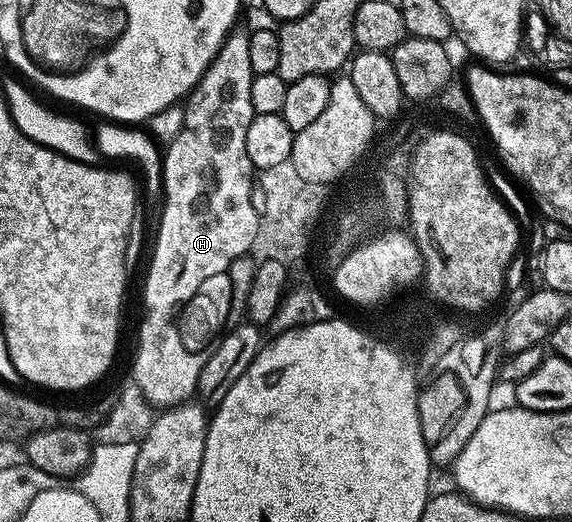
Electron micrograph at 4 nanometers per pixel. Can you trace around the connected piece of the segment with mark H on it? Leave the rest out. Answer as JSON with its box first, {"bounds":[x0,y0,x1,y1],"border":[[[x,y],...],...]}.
{"bounds":[131,27,259,411],"border":[[[241,27],[226,34],[226,42],[212,59],[197,85],[184,101],[183,127],[165,146],[162,157],[162,188],[166,206],[158,221],[158,238],[154,241],[154,258],[146,273],[145,313],[138,331],[138,345],[132,363],[131,380],[140,387],[147,403],[158,411],[189,402],[197,392],[197,380],[210,361],[215,346],[192,352],[186,349],[176,321],[176,310],[196,295],[214,275],[227,272],[236,259],[247,256],[256,237],[259,214],[252,207],[250,192],[256,185],[256,170],[248,159],[248,127],[254,118],[252,107],[252,58],[248,55],[249,32]]]}

